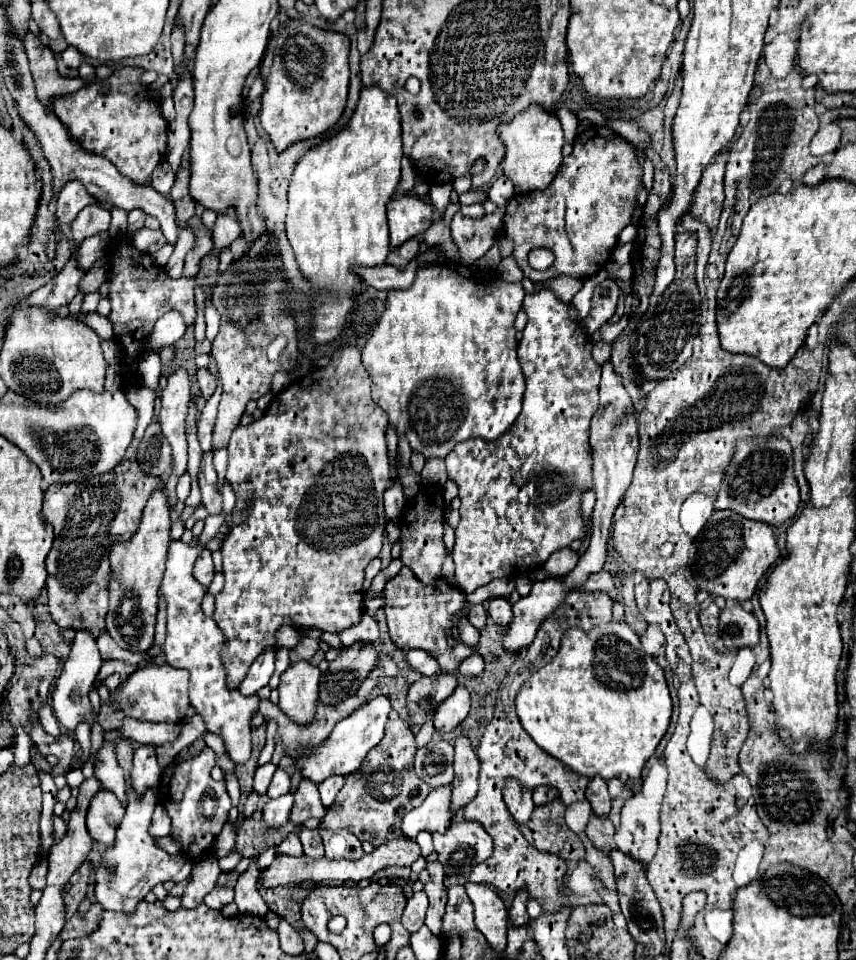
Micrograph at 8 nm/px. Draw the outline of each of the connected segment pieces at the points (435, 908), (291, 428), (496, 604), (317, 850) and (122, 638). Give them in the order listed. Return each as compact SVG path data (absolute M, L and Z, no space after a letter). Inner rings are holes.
M439 861L429 863L427 871L429 871L431 879L425 885L425 893L429 895L429 909L427 909L425 925L429 927L429 931L433 935L439 935L441 933L441 921L445 915L445 903L447 903L447 889L443 885L445 873L443 873L443 865L439 865Z
M345 347L337 351L331 359L331 365L325 369L317 369L301 377L299 381L287 385L281 393L277 393L269 405L269 409L263 413L259 421L253 421L251 425L239 425L231 437L229 445L229 465L227 465L227 483L233 487L237 503L233 511L249 509L249 515L243 523L235 525L221 547L223 553L223 573L225 573L225 587L215 595L215 613L213 619L223 631L223 649L221 649L221 661L225 665L227 673L227 689L237 689L239 683L245 679L251 663L265 653L267 649L277 649L275 633L279 627L287 625L297 631L305 629L319 629L329 633L341 633L343 629L355 625L363 615L363 569L371 559L375 559L381 551L383 535L385 535L385 517L383 517L383 491L391 485L389 481L389 459L387 459L387 415L375 401L371 399L371 377L365 371L361 363L361 351L357 347Z
M503 597L493 599L491 605L489 605L489 615L491 615L491 619L493 619L497 625L507 627L507 625L511 623L511 619L513 619L513 613L511 613L511 605L509 605L509 601L503 599Z
M301 827L299 839L301 839L301 843L303 843L303 851L305 851L307 857L315 857L315 859L324 857L325 849L323 843L321 843L321 835L319 835L317 829L311 831L311 829Z
M155 491L145 505L143 519L135 537L131 541L119 541L119 545L115 545L115 549L111 551L111 569L115 569L115 577L111 579L109 589L107 631L125 651L149 651L153 645L159 587L165 573L167 547L171 541L169 531L171 511L167 505L167 495Z

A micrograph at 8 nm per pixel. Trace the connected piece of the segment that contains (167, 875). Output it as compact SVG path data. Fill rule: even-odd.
M127 787L129 805L125 811L125 817L117 829L115 845L105 851L101 857L97 869L95 869L95 899L97 903L107 911L117 911L131 915L135 913L137 905L143 901L143 897L157 885L165 881L179 883L189 877L193 862L179 853L176 856L169 855L160 849L153 837L149 835L149 827L156 805L159 802L159 794L156 790L147 791L143 797L135 797L133 789Z

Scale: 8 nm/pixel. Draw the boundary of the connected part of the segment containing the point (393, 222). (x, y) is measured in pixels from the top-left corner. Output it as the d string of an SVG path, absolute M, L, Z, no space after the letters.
M403 195L403 197L395 197L387 203L387 219L389 219L389 235L391 235L391 247L399 247L403 245L407 239L413 239L421 233L425 233L429 229L429 225L433 223L433 207L429 203L425 203L423 199L415 197L415 195Z

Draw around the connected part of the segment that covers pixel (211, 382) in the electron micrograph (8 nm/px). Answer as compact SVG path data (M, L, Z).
M199 369L197 371L197 383L199 383L199 389L201 389L201 397L209 399L215 391L215 377L207 369Z

